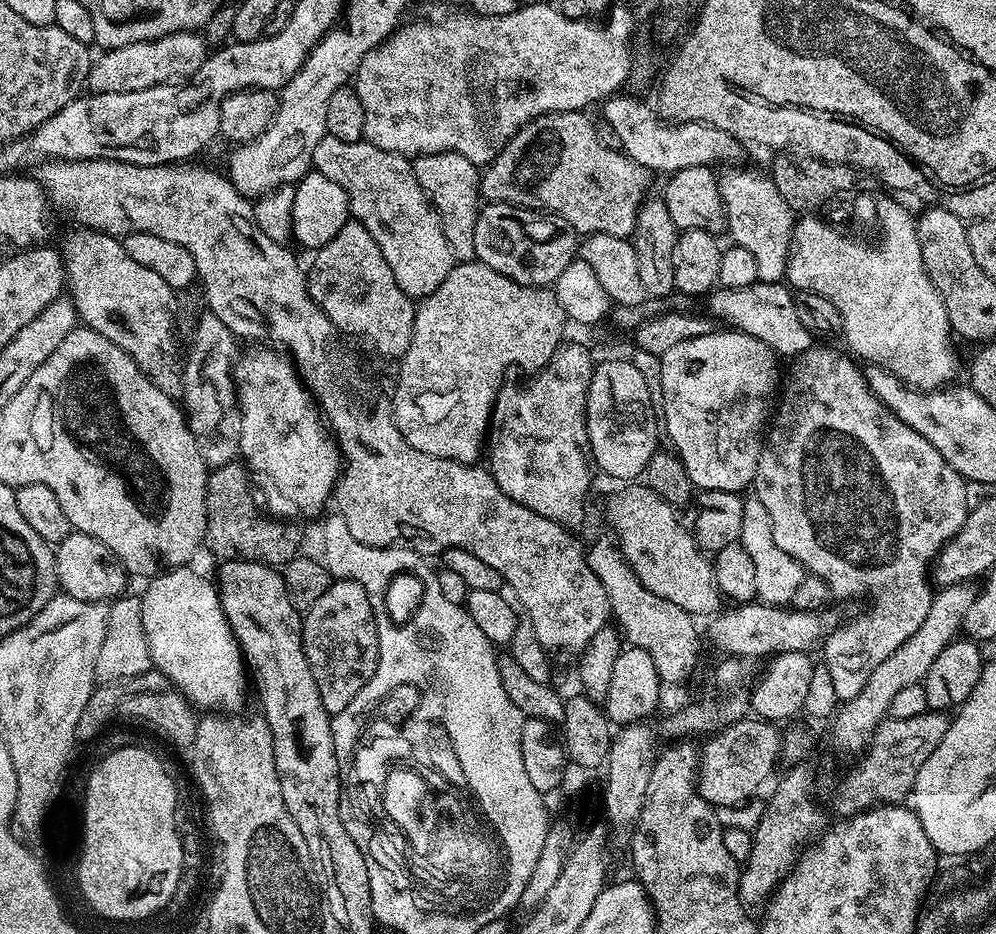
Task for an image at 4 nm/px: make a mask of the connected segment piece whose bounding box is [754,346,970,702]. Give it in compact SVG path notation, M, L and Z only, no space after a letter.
M813 346L808 348L802 354L798 354L791 361L792 369L788 372L788 381L783 381L782 392L784 388L784 397L780 400L780 413L775 416L771 421L770 427L766 432L766 439L763 441L760 449L760 457L758 458L758 466L756 467L756 479L754 481L755 499L762 502L762 506L766 506L766 514L770 514L770 526L774 530L774 542L778 542L778 550L784 550L786 554L790 554L790 558L794 558L804 567L805 573L816 576L819 580L824 581L829 593L833 597L836 596L840 600L852 600L855 596L869 596L872 599L872 609L869 612L861 614L857 620L852 620L849 624L844 624L841 628L836 628L827 633L826 639L823 641L822 649L824 648L824 660L822 660L823 667L830 670L830 678L834 678L834 694L838 694L838 698L841 702L854 698L861 690L862 686L866 686L866 678L870 678L870 674L874 670L874 666L880 665L881 662L886 662L886 658L890 658L890 654L894 654L894 650L898 650L898 646L902 646L902 642L906 642L906 638L910 638L910 634L914 634L914 630L918 630L918 626L922 626L923 620L926 618L926 614L930 610L930 602L934 595L933 585L930 583L930 569L933 567L934 561L937 556L940 555L940 551L944 549L945 544L948 543L952 537L958 534L958 530L966 522L968 513L970 511L970 503L968 504L968 488L964 477L958 475L954 470L954 466L950 466L946 462L946 458L942 458L942 454L938 454L938 450L934 450L934 446L930 446L930 442L926 442L926 438L922 438L922 434L918 434L918 430L910 430L910 426L906 426L906 422L902 422L895 416L891 410L879 400L879 398L872 393L870 386L868 385L868 379L864 376L864 368L851 355L845 354L843 356L840 352L835 352L832 348L819 348L819 346Z

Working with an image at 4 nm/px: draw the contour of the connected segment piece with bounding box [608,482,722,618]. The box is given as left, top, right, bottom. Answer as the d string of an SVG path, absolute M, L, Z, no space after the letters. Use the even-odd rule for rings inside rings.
M636 482L631 485L629 492L620 492L608 500L608 520L616 527L619 543L628 565L636 572L638 582L646 586L658 598L666 598L666 602L674 602L674 606L682 606L682 610L692 613L693 617L711 617L721 611L722 597L716 579L712 573L712 560L696 544L693 529L688 528L676 517L677 509L667 504L662 497L643 483Z

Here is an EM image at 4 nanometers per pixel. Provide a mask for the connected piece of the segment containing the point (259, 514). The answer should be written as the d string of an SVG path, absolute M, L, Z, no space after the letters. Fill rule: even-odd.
M239 459L209 471L206 486L206 548L220 556L221 561L249 560L273 566L289 564L296 556L301 555L300 543L304 536L298 525L275 520L256 505L248 476L250 477L249 469Z

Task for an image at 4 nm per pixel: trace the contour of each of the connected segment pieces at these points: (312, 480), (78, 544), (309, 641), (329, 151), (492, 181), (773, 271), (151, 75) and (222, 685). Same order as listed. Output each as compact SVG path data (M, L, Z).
M272 346L249 348L234 364L236 392L240 395L240 456L253 473L261 472L276 487L277 494L284 496L298 515L316 516L324 503L333 499L340 479L339 447L291 359Z
M72 531L60 544L55 545L56 582L59 591L70 598L78 598L82 602L103 604L111 602L123 595L124 588L130 581L130 573L124 569L124 563L117 558L110 546L98 542L90 534Z
M333 579L326 594L322 594L322 598L318 598L318 602L303 613L302 619L306 662L310 662L314 682L318 682L322 706L329 716L334 717L354 702L354 694L358 694L358 690L374 678L374 670L378 670L380 643L374 610L362 585L353 580Z
M326 135L322 142L318 142L318 150L314 150L312 168L326 174L326 178L338 182L338 186L346 190L351 215L359 220L362 226L366 226L366 230L370 230L374 242L378 242L378 250L382 250L382 258L386 258L386 266L390 266L394 274L394 282L402 286L407 296L423 298L438 290L438 286L442 286L454 263L452 247L450 242L446 242L439 214L424 193L418 178L414 178L412 160L409 157L387 152L367 142L342 142Z
M551 112L530 121L483 169L480 195L485 201L516 204L520 208L535 208L562 217L577 233L601 232L611 236L631 237L636 230L636 219L648 192L650 173L634 162L623 151L608 150L597 141L595 123L579 112Z
M725 167L719 173L720 193L726 210L727 235L732 235L731 243L742 250L754 254L758 265L758 280L779 284L788 270L788 252L792 248L794 213L792 207L778 194L771 175L759 176L752 168Z
M199 31L175 32L157 40L130 42L121 48L109 48L96 56L88 69L86 88L93 92L129 92L146 90L155 84L171 84L193 76L210 55L209 45Z
M185 566L151 577L147 581L148 589L140 596L142 626L150 642L152 662L155 671L166 674L169 685L174 686L175 691L181 692L197 709L236 714L244 704L244 691L250 688L240 644L232 633L232 627L228 625L224 607L220 605L217 585L213 581L211 584L206 577L191 572L192 570Z

